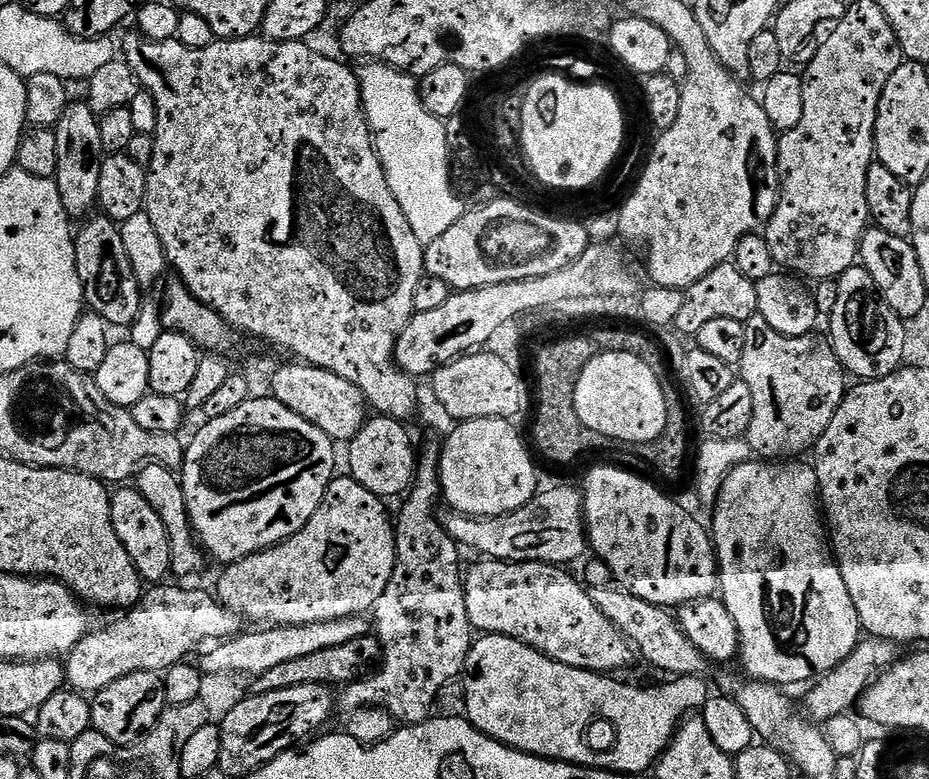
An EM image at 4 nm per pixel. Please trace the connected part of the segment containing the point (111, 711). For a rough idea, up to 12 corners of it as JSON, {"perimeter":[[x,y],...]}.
{"perimeter":[[159,672],[95,693],[92,728],[135,743],[164,713]]}

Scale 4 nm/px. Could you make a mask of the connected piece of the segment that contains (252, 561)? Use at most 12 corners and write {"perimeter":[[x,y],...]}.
{"perimeter":[[332,479],[298,534],[223,569],[260,626],[375,609],[394,574],[385,501]]}

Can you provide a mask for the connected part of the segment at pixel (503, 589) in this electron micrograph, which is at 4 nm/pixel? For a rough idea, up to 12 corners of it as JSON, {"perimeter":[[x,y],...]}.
{"perimeter":[[480,558],[477,633],[620,674],[632,645],[567,567]]}

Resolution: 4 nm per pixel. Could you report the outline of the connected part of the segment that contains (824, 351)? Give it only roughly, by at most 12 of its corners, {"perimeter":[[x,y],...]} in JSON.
{"perimeter":[[744,321],[760,458],[813,447],[844,400],[831,339]]}

